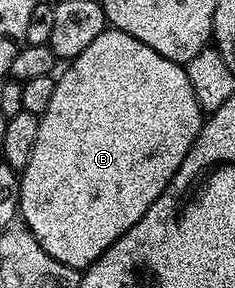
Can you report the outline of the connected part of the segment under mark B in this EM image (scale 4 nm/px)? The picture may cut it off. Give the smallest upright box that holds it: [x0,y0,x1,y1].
[17,29,205,269]

